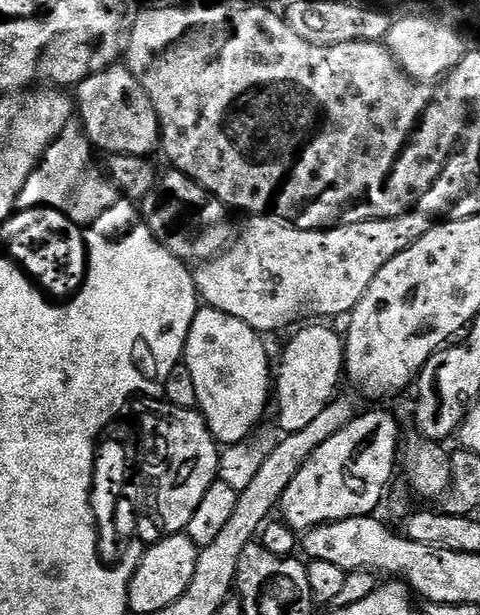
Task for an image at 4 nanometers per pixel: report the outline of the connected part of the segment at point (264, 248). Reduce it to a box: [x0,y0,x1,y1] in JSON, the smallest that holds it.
[194,212,434,336]

